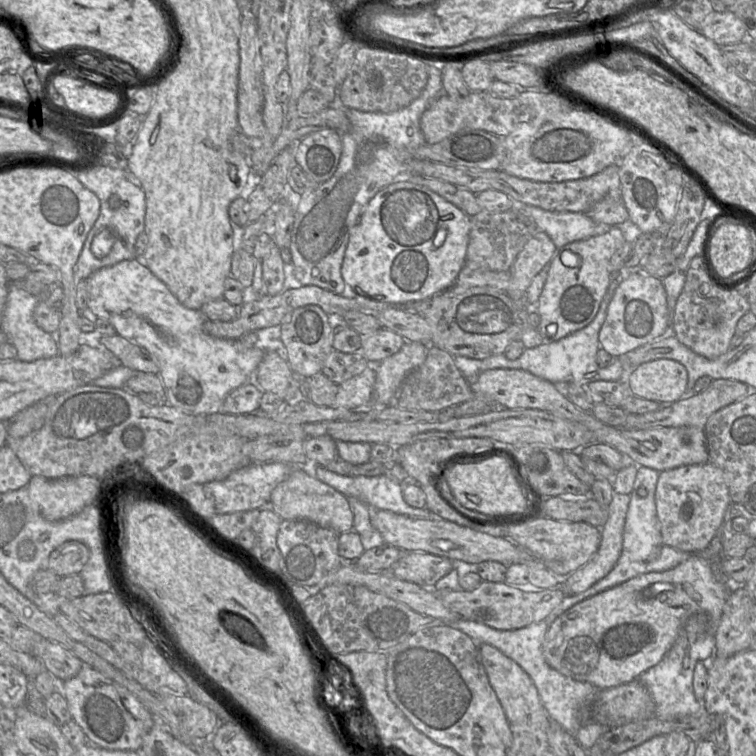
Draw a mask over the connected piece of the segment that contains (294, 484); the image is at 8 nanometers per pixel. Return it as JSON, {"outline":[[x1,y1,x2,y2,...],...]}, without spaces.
{"outline":[[294,467,291,474,284,481,279,483,272,491,269,507,283,520,308,520,323,528,329,528,338,534,353,530,354,515,348,498,331,486,310,476,301,467]]}

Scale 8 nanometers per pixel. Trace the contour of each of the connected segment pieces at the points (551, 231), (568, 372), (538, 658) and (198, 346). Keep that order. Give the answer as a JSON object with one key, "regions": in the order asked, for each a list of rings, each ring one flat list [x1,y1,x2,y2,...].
{"regions":[[[522,206,522,212,546,233,557,249,594,236,596,223,585,213,552,212,534,206]],[[612,280,600,304,595,318,584,328,551,343,543,343,534,348,526,348,516,360,509,360,504,354,494,355,485,359,472,359,463,356,454,357,457,368,461,371,469,385,477,382,478,376,489,369,520,369,539,378,555,383,574,383,586,386,593,381,624,381,624,363,620,359,606,367,598,366,596,357,600,348,599,332,606,318,606,311,619,280]],[[550,613,545,619,514,630,500,630,476,621,457,619,445,622,470,636,477,644,490,644,518,663,533,680,550,719,575,736,579,745,590,749,611,728,591,720,592,704,598,689,593,684,575,680,552,668,543,653,543,642,551,623,560,615]],[[137,259,121,261,94,272,87,281,88,312,93,318,109,321,116,334,145,348,156,358,159,373,167,392,167,403,186,413,207,415,222,411,227,395,247,383,263,360,265,351,245,347,239,340,219,339,204,332,207,320,200,310,183,306,169,288]]]}

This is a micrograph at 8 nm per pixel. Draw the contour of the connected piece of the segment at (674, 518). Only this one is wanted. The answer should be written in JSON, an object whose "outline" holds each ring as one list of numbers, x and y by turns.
{"outline":[[708,461,660,471,655,502,663,542,687,553,699,553,720,532,731,497,723,471]]}

